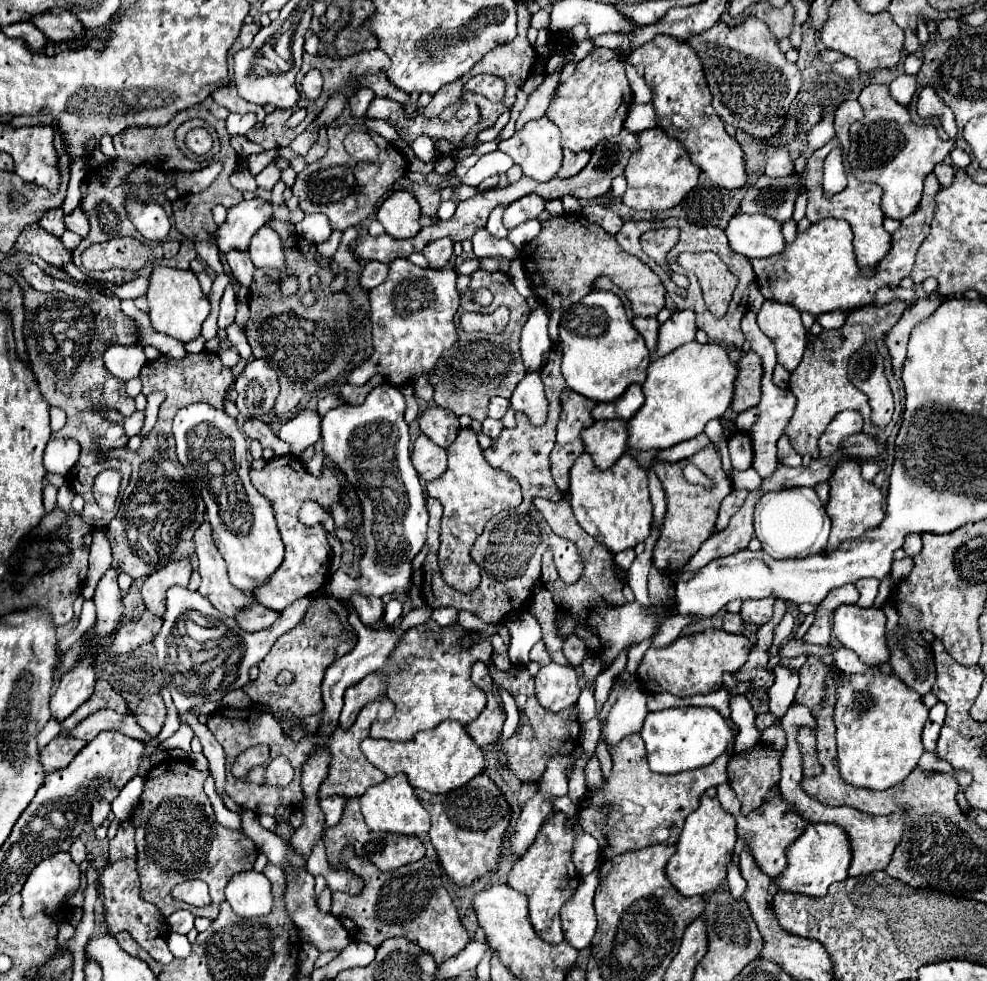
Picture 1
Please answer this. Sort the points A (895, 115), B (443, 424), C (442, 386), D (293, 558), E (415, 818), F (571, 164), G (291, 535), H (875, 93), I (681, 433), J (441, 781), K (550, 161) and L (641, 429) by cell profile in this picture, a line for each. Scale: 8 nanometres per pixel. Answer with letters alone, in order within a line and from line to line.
A H
B
C
D G
E
F
I L
J
K

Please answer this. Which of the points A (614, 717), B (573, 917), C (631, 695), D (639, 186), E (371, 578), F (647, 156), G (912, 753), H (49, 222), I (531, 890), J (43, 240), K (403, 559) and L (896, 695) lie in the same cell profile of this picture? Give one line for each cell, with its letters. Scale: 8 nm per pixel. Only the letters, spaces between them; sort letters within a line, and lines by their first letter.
A C
B
D F
E K
G L
H
I
J

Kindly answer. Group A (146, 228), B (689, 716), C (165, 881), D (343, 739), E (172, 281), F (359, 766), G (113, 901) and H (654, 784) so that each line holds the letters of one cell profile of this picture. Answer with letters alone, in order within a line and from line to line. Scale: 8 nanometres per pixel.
A
B
C
D F
E
G
H

